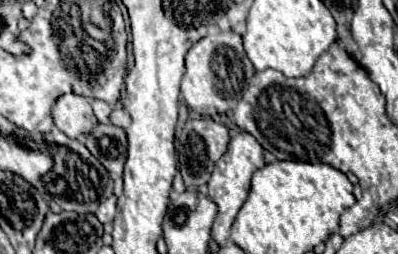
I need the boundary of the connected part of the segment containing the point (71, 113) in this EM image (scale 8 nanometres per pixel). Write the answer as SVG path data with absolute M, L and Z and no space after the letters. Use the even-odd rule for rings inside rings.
M62 94L52 106L54 124L70 138L82 138L96 126L90 100L80 94Z

